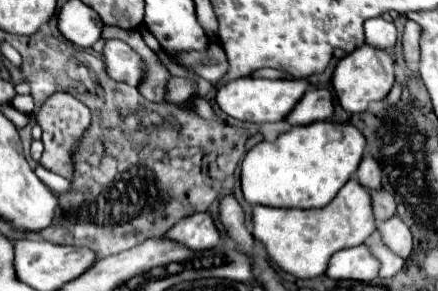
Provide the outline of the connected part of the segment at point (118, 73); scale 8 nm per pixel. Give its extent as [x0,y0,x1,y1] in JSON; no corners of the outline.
[103,39,147,87]

